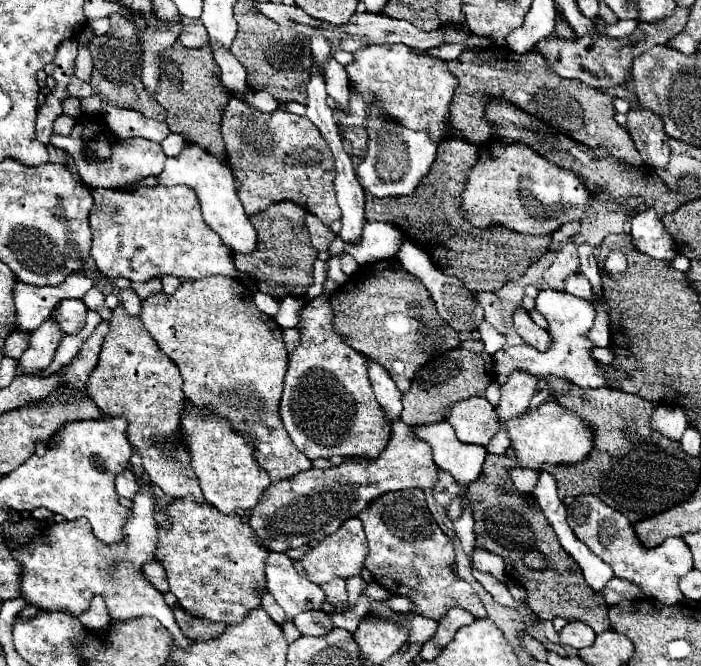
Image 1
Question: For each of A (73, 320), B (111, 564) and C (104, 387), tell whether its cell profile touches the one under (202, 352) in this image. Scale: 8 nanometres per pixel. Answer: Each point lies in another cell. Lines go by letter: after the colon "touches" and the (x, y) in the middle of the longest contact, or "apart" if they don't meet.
A: apart
B: apart
C: touches (165, 356)

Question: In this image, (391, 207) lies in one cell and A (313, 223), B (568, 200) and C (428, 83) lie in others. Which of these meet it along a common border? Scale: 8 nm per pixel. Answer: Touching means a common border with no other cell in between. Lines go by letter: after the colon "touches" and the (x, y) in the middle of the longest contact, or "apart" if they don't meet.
A: apart
B: touches (494, 224)
C: touches (444, 140)

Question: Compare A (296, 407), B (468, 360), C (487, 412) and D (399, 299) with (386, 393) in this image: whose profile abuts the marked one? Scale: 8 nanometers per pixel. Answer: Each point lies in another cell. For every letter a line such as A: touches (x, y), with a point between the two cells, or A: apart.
A: touches (374, 394)
B: touches (402, 406)
C: apart
D: touches (387, 374)

